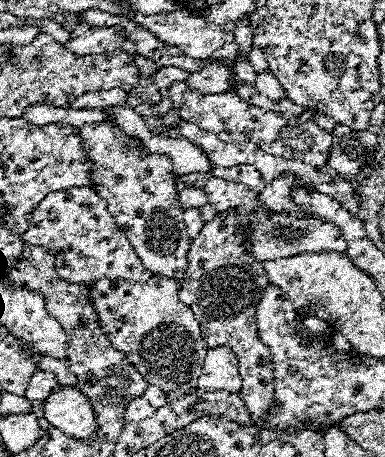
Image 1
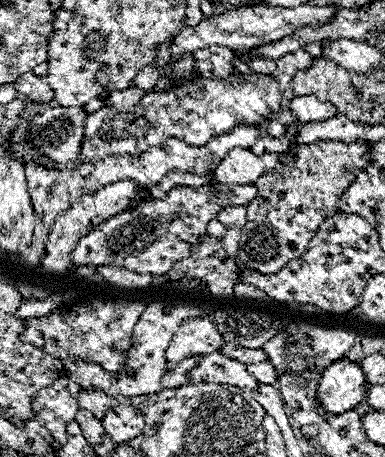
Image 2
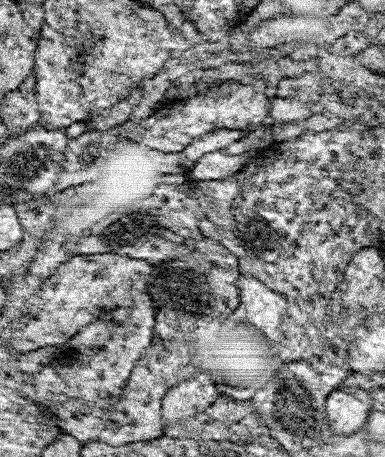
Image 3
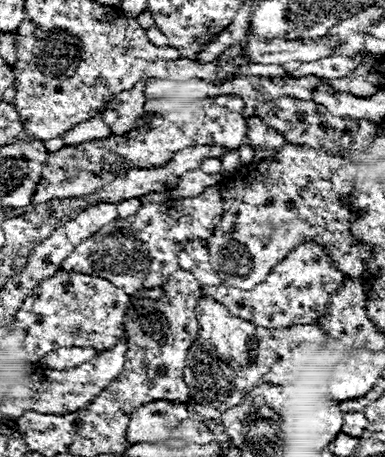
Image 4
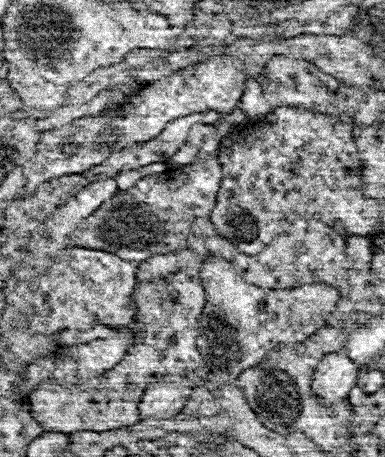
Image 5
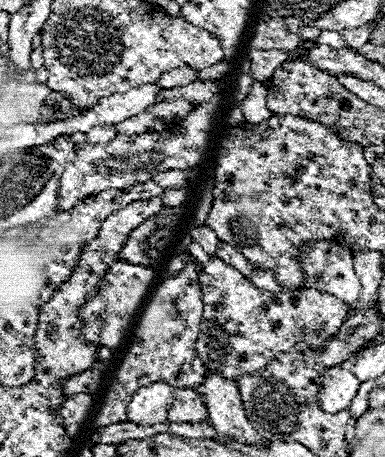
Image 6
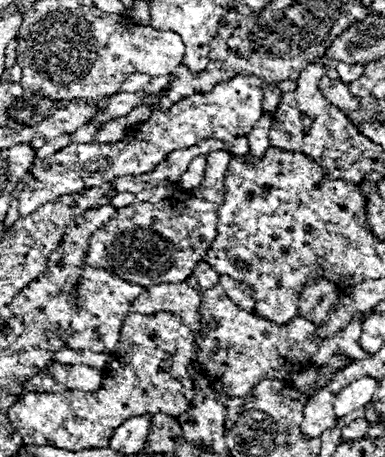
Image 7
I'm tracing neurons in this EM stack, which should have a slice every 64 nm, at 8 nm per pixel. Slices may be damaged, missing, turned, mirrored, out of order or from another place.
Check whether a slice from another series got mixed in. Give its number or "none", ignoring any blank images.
none

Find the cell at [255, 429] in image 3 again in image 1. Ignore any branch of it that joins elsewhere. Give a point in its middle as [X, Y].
[138, 409]

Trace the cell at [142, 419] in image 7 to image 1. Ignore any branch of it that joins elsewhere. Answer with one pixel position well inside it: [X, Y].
[219, 370]

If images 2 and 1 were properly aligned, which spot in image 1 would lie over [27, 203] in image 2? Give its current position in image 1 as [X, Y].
[383, 211]

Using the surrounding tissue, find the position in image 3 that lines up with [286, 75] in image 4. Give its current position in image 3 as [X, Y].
[306, 54]

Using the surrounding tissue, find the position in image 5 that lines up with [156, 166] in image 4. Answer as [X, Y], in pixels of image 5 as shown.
[152, 136]

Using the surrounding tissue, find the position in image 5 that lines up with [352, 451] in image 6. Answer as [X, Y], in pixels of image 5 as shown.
[350, 436]

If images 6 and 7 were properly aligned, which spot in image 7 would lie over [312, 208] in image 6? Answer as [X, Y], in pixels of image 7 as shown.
[306, 240]

